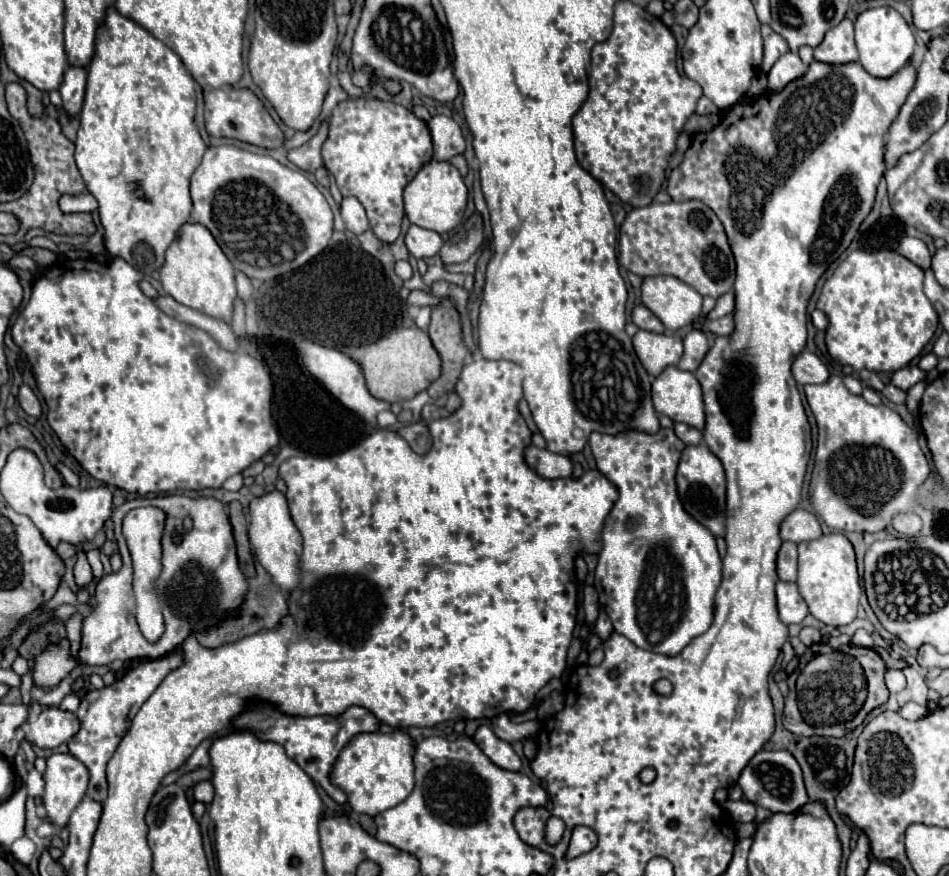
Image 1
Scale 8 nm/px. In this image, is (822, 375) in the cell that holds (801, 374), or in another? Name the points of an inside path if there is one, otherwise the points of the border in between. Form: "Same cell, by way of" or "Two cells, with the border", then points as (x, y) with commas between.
Same cell, by way of (807, 378)

